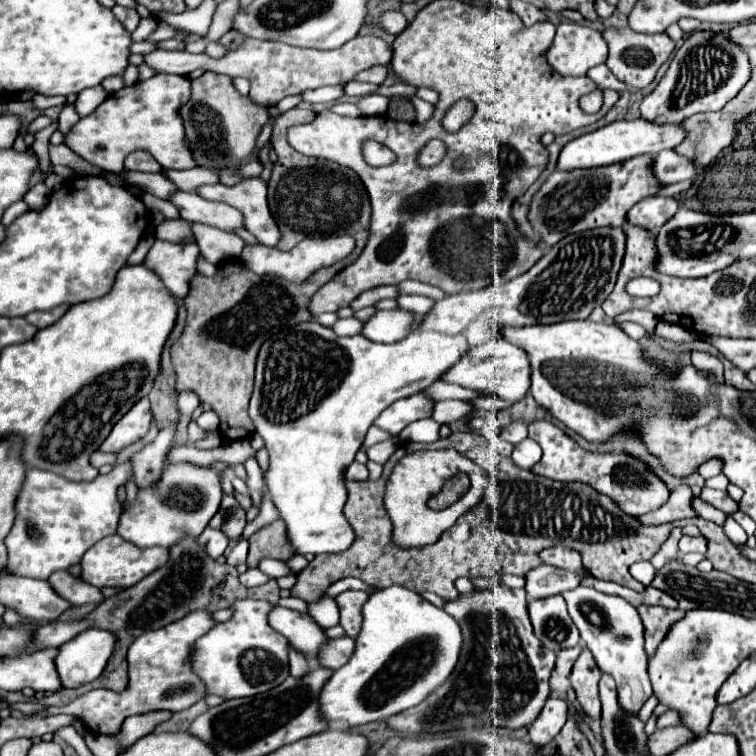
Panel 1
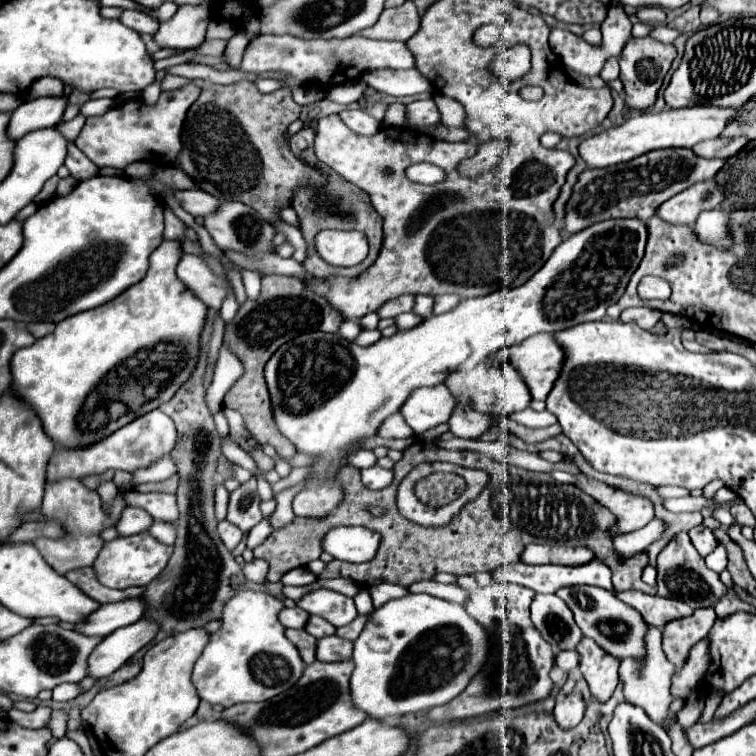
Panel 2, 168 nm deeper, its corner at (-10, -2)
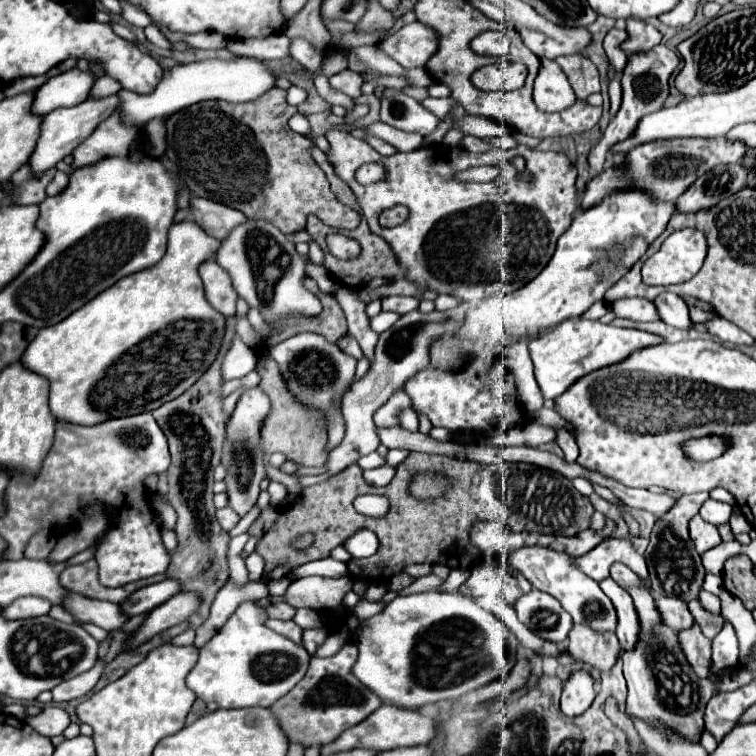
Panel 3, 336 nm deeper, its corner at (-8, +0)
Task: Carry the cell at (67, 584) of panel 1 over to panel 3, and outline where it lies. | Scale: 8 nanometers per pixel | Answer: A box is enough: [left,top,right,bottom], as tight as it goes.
[60,560,166,602]

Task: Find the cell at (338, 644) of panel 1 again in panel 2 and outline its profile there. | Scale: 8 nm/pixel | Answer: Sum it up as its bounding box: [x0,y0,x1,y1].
[316,636,354,662]

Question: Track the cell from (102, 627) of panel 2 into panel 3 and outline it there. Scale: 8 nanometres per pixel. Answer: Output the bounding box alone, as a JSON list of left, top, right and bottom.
[122,578,180,616]

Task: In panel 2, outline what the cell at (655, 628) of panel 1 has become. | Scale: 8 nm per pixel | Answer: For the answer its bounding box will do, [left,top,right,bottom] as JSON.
[662,608,716,668]

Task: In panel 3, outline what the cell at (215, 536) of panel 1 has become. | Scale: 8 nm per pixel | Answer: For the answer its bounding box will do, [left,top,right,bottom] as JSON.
[216,506,240,532]

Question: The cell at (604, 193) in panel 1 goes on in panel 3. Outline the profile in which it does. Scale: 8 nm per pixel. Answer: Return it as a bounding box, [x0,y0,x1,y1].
[582,138,746,208]

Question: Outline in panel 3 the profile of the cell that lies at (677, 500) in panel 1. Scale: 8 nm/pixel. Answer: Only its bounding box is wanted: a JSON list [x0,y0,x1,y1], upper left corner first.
[610,562,722,742]

